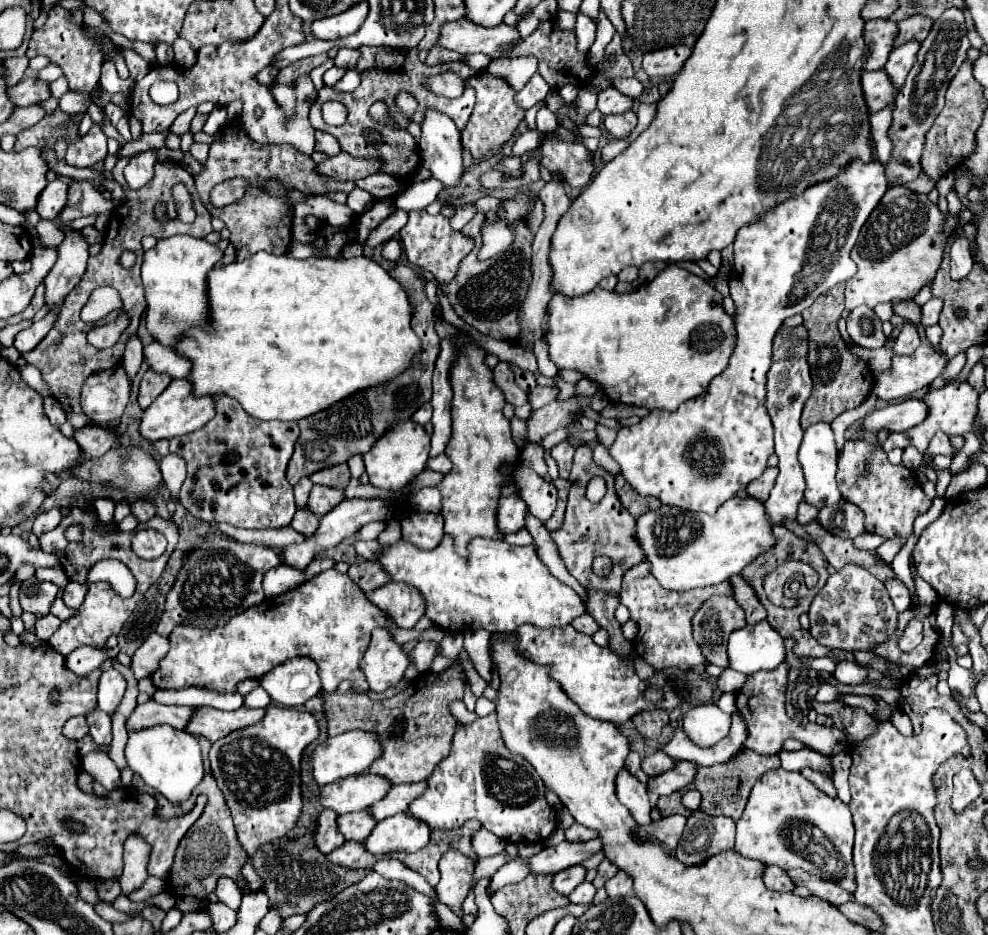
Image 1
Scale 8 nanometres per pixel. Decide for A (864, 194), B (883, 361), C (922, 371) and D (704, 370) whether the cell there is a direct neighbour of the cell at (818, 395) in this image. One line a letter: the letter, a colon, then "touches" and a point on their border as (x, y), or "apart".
A: touches (820, 295)
B: touches (860, 359)
C: touches (873, 382)
D: apart

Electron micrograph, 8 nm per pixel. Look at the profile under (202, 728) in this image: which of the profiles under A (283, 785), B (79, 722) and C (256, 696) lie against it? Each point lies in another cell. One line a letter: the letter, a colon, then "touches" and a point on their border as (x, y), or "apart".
A: touches (241, 728)
B: apart
C: touches (252, 707)

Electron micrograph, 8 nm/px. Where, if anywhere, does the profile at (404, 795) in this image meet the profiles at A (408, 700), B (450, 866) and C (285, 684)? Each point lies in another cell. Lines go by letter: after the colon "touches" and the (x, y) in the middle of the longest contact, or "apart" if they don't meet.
A: touches (408, 782)
B: apart
C: apart

